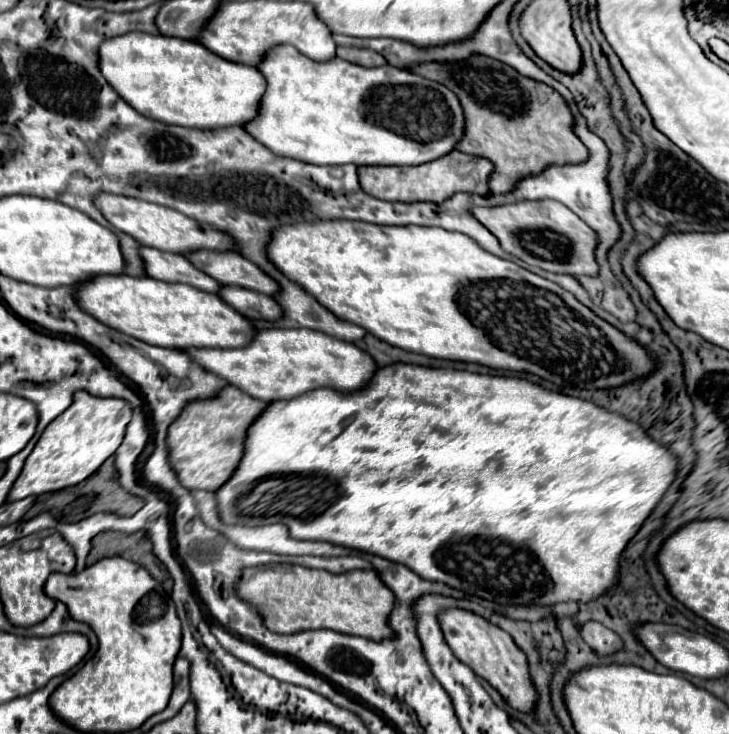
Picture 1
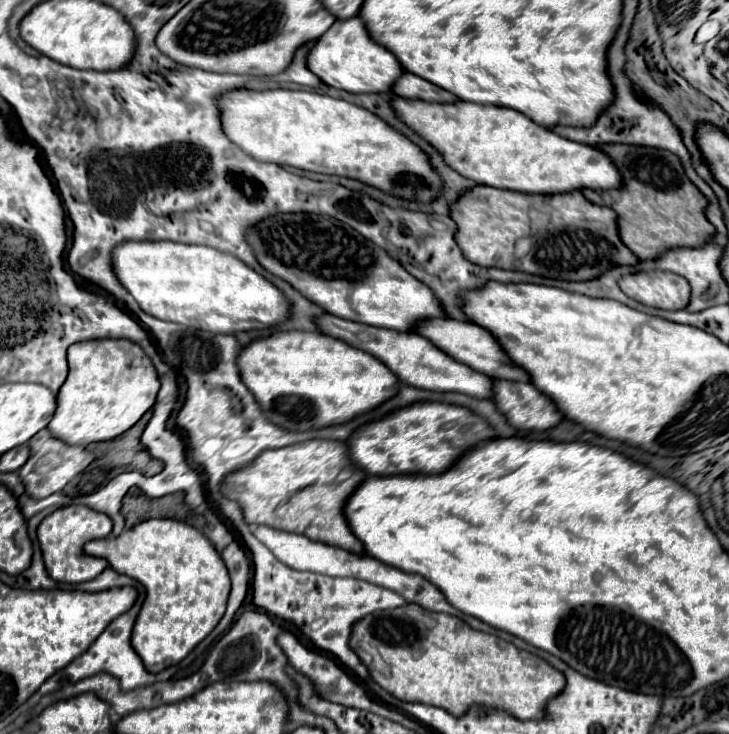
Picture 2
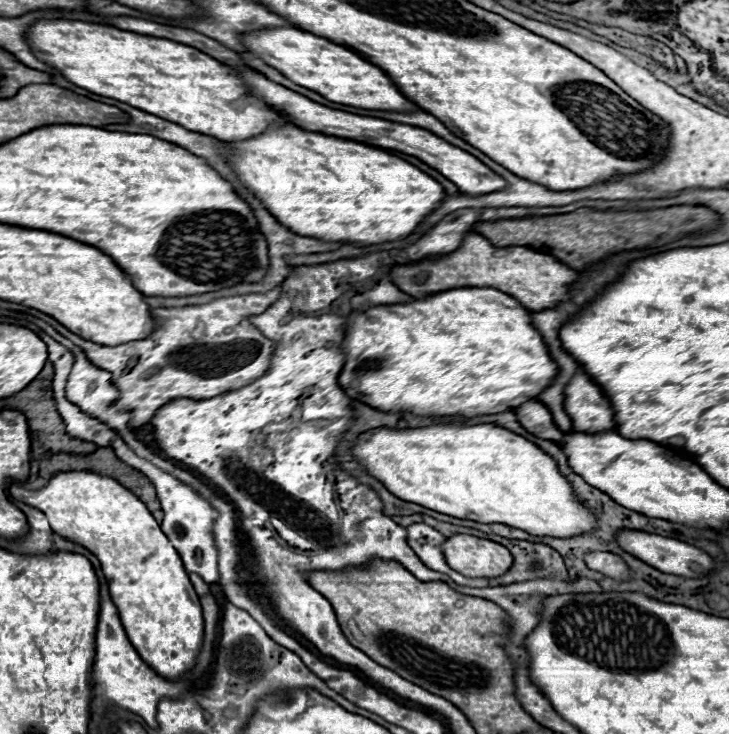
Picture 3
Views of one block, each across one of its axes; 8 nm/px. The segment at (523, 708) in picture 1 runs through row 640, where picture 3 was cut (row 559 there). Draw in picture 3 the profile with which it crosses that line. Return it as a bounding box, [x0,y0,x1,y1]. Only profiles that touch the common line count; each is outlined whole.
[442,534,514,578]

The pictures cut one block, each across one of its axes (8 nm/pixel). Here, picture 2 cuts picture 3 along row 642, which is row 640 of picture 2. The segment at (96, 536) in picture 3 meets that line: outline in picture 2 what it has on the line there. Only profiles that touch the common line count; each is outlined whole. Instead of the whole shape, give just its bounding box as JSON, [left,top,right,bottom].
[84,518,230,672]

